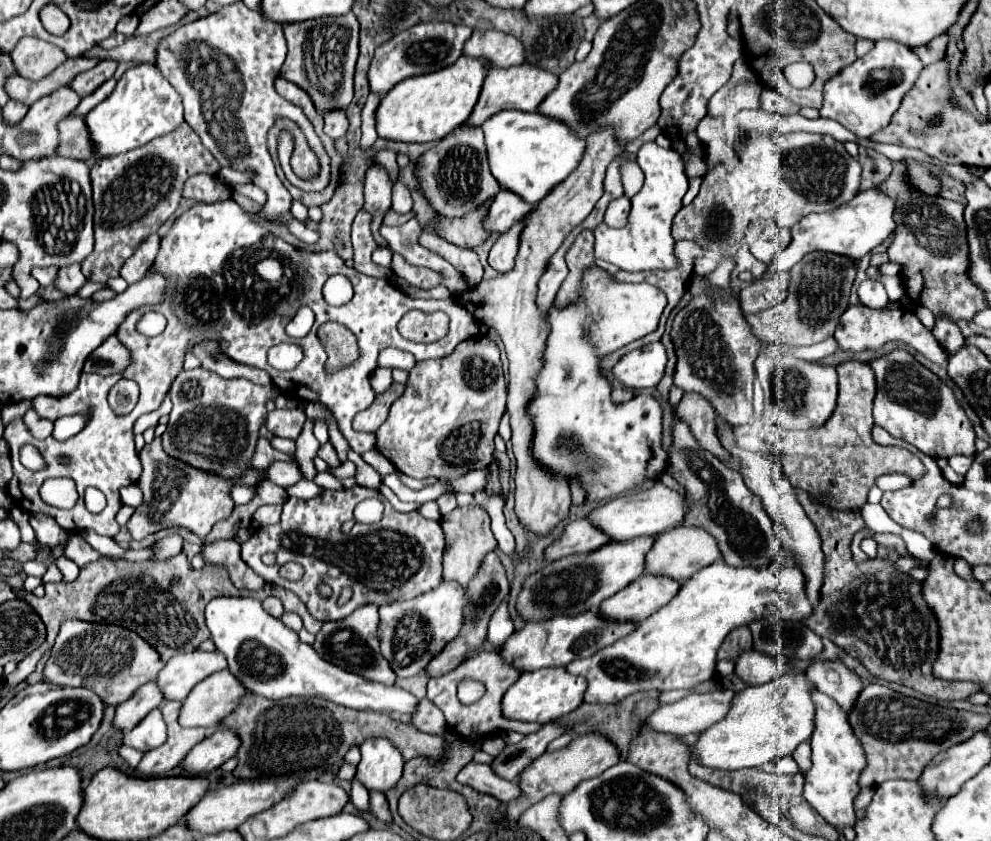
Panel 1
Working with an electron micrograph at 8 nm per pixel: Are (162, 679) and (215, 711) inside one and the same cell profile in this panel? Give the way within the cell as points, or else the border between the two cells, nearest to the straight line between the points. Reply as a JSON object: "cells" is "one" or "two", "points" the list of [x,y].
{"cells":"two","points":[[182,702],[189,696],[191,689],[197,683],[200,683],[203,679],[217,671],[228,668]]}

